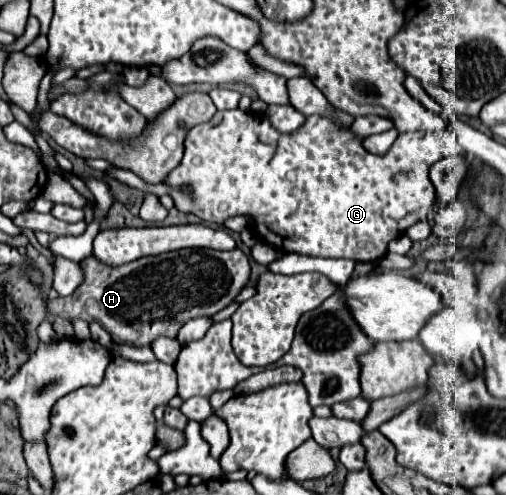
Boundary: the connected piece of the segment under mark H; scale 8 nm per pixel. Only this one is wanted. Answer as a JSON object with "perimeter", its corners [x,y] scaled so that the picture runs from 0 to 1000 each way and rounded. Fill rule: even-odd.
{"perimeter":[[[356,503],[344,507],[344,527],[261,527],[237,539],[213,539],[170,519],[162,531],[166,568],[134,600],[91,600],[91,632],[123,644],[162,644],[170,653],[198,653],[229,693],[257,701],[296,701],[308,681],[344,685],[360,657],[383,640],[415,640],[451,620],[494,564],[494,527],[474,503],[423,507],[423,503]]]}

